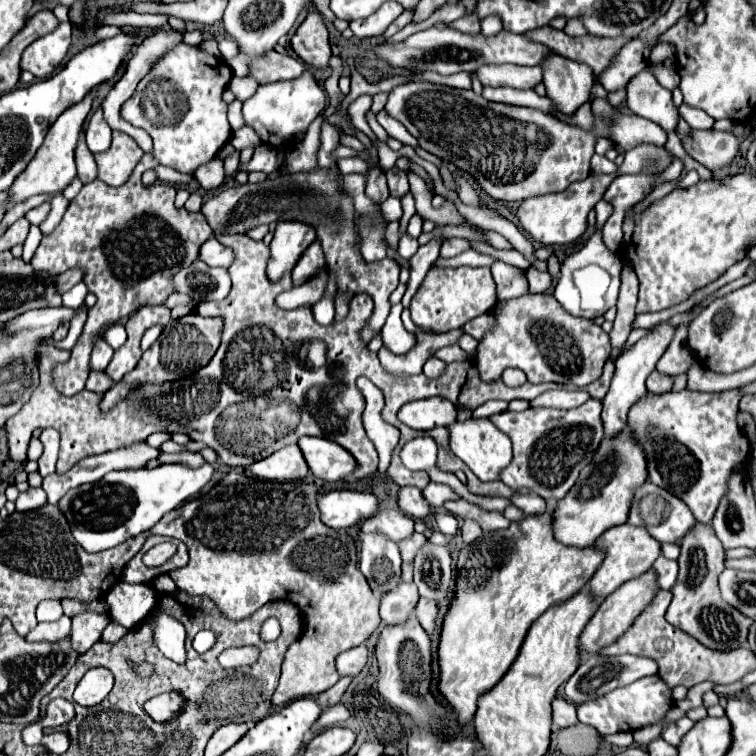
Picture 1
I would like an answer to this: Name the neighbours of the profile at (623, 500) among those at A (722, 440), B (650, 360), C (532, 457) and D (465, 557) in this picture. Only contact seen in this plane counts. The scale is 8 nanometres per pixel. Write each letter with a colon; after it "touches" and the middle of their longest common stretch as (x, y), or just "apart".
A: touches (641, 449)
B: touches (615, 435)
C: touches (579, 472)
D: touches (560, 541)

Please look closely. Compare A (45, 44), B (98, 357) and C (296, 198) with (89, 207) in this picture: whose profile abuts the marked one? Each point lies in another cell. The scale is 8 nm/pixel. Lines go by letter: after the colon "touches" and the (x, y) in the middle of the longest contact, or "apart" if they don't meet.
A: apart
B: touches (90, 353)
C: touches (207, 222)

